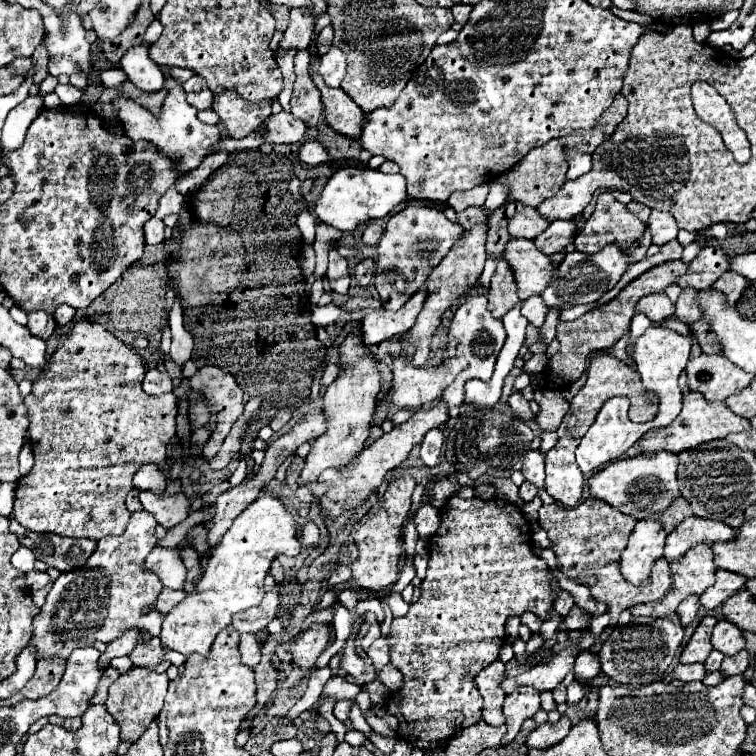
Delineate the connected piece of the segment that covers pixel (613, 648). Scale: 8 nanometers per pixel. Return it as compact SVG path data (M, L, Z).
M678 616L652 620L650 624L630 624L618 626L606 640L600 652L600 664L604 674L608 674L618 684L652 684L658 682L670 668L684 638L684 628Z

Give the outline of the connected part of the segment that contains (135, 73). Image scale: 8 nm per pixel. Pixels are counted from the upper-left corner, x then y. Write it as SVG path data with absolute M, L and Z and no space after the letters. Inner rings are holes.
M132 46L120 60L120 68L128 74L130 82L144 92L158 92L164 88L166 76L162 68L150 60L148 46Z

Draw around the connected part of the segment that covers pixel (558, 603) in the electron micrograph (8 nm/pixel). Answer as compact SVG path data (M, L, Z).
M560 588L558 598L554 602L554 609L558 612L558 614L562 617L566 617L574 605L575 602L573 596L569 592Z

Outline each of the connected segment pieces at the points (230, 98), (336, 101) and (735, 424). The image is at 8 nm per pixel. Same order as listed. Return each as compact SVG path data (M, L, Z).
M234 92L216 94L212 108L218 112L220 124L228 130L232 138L248 136L272 114L270 100L262 100L256 104L256 102L244 100L240 94L234 94Z
M310 62L310 76L316 88L322 92L326 124L350 140L360 140L364 126L362 108L342 88L334 90L324 84L324 80L318 74L318 62Z
M684 394L684 406L682 412L678 414L678 418L660 430L650 430L638 444L642 448L642 452L658 452L658 450L674 450L674 452L682 452L682 450L696 450L698 446L712 442L712 440L722 440L728 434L736 434L736 432L744 432L750 430L750 420L734 414L724 402L706 402L700 394Z

